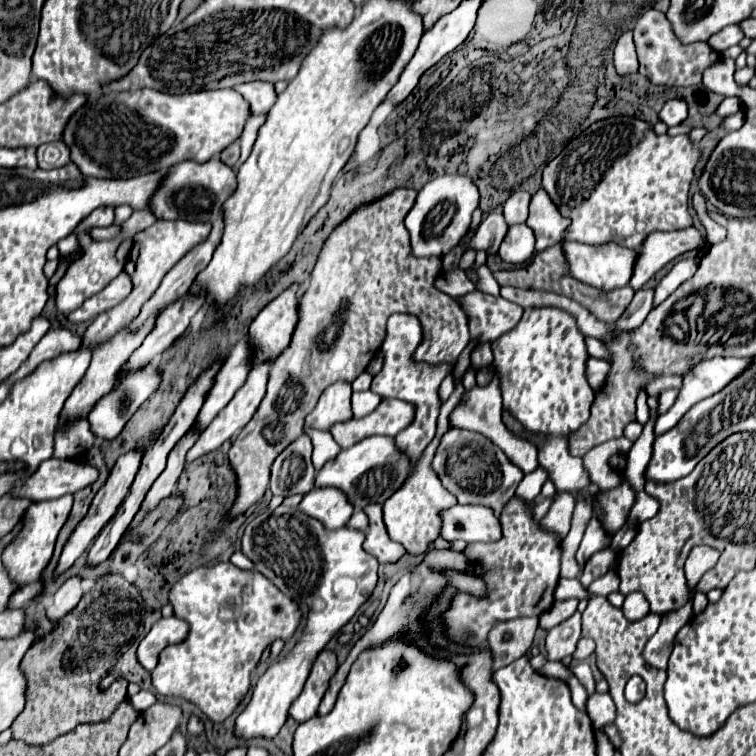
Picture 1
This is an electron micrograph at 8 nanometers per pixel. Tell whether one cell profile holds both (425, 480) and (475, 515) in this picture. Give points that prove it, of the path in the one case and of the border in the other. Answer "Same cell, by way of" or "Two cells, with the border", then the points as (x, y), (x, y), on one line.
Two cells, with the border (441, 537), (441, 518), (439, 513), (443, 509), (455, 506), (457, 503)

